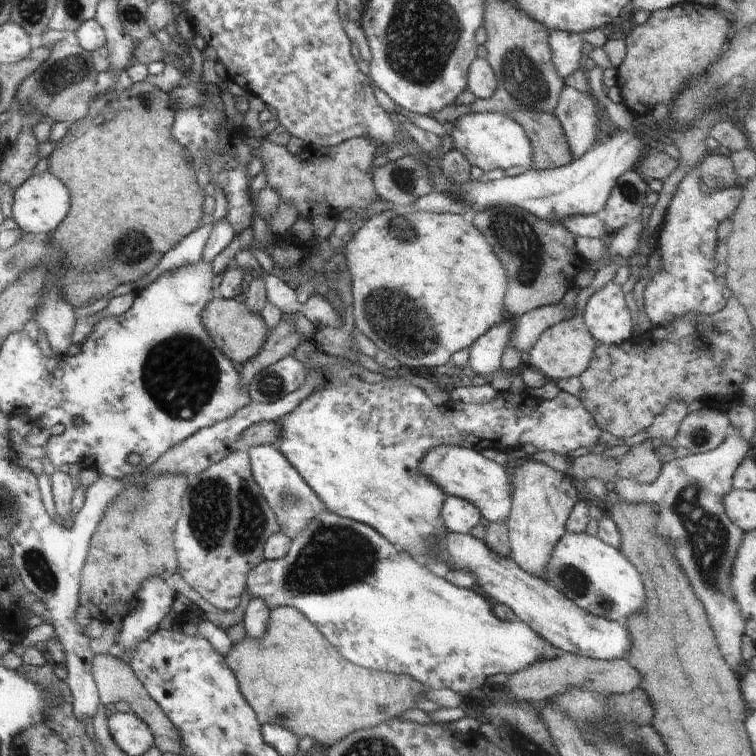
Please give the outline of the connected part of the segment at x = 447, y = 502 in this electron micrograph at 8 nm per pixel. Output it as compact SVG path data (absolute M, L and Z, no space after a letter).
M450 495L442 503L440 518L446 530L464 534L468 534L478 523L484 522L475 504Z

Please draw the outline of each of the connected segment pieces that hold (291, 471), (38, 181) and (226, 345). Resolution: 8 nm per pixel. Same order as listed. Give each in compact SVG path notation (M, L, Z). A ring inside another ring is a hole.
M268 444L245 448L254 480L258 483L264 498L274 511L276 520L281 526L280 532L284 533L290 540L294 540L310 522L313 522L327 508L276 447Z
M46 171L44 174L31 176L15 190L11 218L28 235L43 236L46 233L51 235L67 218L70 208L71 193L66 184L50 171Z
M214 296L203 310L203 323L216 347L238 367L251 359L265 343L268 328L260 314L251 313L244 303Z

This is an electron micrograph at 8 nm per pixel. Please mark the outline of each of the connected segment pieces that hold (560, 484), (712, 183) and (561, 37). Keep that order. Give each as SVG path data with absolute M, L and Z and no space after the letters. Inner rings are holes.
M531 458L512 466L510 484L511 509L506 521L511 558L522 570L541 578L555 544L567 532L565 526L574 505L580 500L579 492L566 473Z
M709 152L699 164L699 175L701 181L712 191L740 184L732 159L712 152Z
M551 30L548 40L552 62L555 64L558 76L564 78L583 68L585 57L580 51L583 41L578 34Z

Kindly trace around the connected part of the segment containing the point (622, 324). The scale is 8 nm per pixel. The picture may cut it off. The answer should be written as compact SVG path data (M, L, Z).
M614 282L592 294L584 308L584 322L598 344L617 345L630 341L634 324L622 287Z

